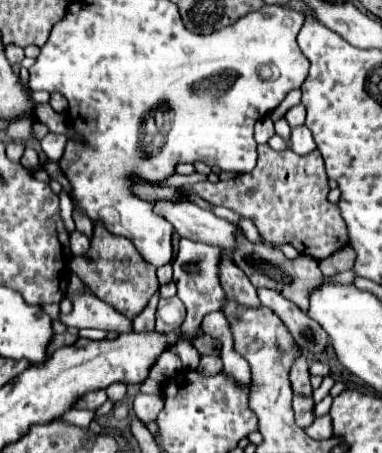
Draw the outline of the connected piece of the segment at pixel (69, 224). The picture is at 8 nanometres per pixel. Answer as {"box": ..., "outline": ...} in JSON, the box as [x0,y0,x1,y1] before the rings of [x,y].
{"box":[60,189,74,233],"outline":[[[62,189],[60,193],[60,215],[64,219],[66,229],[72,233],[74,231],[74,221],[72,221],[72,199],[66,195],[66,191]]]}

